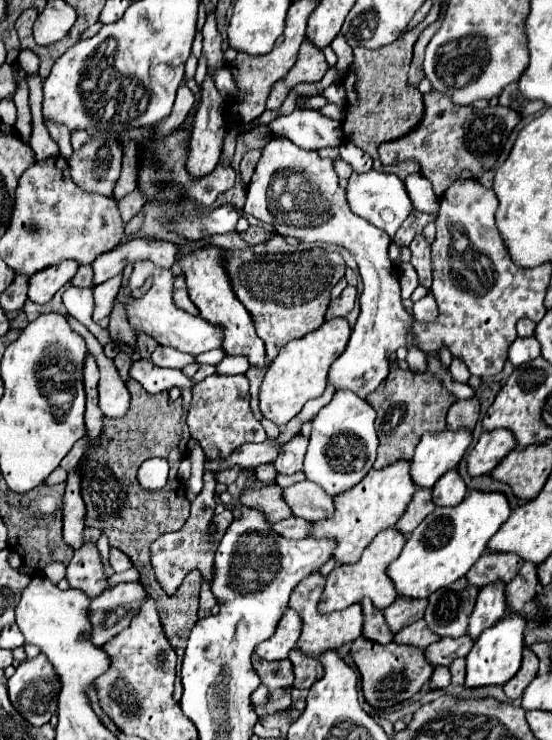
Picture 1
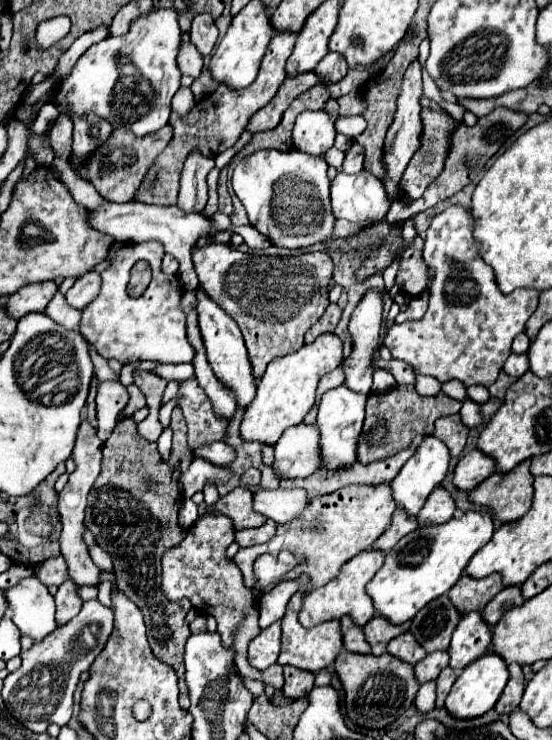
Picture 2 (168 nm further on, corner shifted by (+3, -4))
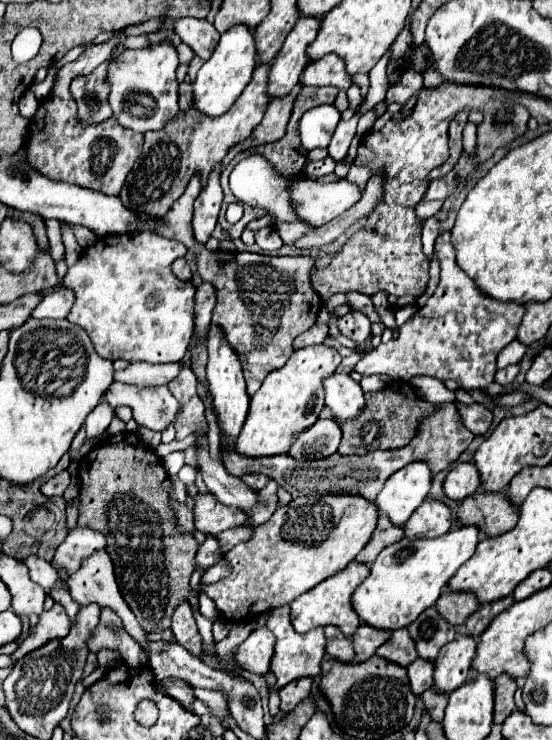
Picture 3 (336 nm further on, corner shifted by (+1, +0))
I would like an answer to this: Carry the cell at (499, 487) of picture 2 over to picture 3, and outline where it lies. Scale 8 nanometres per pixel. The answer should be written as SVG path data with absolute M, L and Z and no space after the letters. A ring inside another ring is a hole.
M475 491L457 509L459 525L475 525L487 537L497 537L511 531L517 523L517 509L507 501L505 493Z

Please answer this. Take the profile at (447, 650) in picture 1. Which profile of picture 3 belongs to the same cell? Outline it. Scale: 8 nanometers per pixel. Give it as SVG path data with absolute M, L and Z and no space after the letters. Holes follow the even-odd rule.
M413 661L411 665L407 665L407 677L409 677L409 685L415 697L419 697L425 689L429 689L433 685L433 665L431 661Z

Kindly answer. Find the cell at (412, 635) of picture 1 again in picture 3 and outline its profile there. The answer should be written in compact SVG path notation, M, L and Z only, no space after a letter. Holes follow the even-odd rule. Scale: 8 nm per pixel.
M399 629L393 631L391 637L377 649L377 655L385 661L391 661L395 665L407 667L409 663L413 663L417 659L417 651L413 645L413 639L409 637L407 629Z

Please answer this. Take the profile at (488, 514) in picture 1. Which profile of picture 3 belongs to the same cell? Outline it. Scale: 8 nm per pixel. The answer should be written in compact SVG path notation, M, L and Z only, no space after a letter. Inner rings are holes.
M461 527L429 541L401 539L385 547L369 567L369 577L351 595L351 607L359 619L375 629L395 631L407 627L425 609L433 607L441 589L457 569L475 553L479 533L473 527Z

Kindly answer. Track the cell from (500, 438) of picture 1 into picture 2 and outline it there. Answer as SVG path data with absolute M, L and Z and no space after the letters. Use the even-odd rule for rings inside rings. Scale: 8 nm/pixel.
M473 449L471 453L463 455L461 461L455 467L455 485L463 491L475 489L481 481L485 481L495 471L495 461L491 461L491 455L481 453L479 449Z

